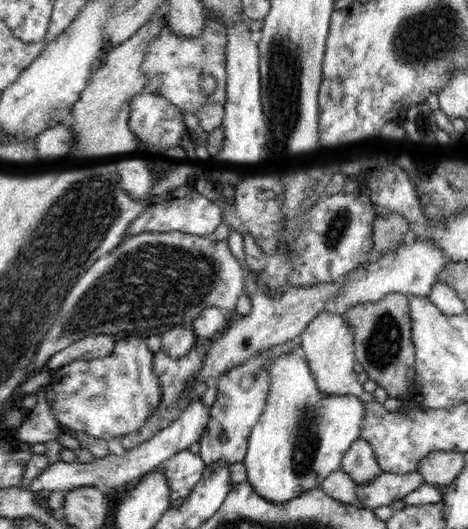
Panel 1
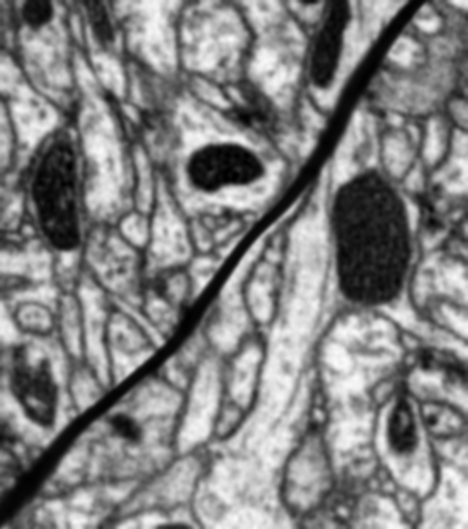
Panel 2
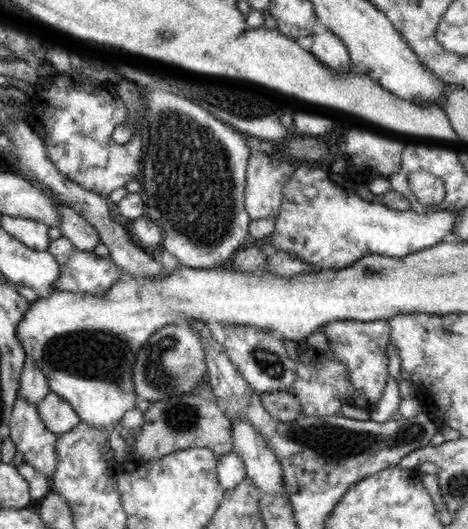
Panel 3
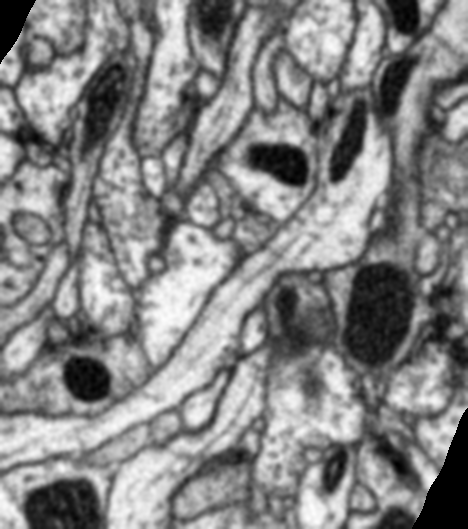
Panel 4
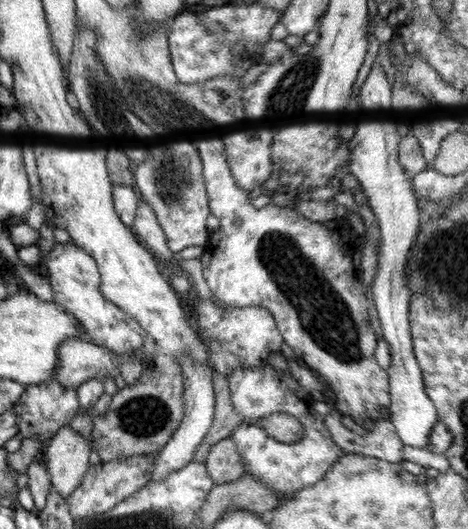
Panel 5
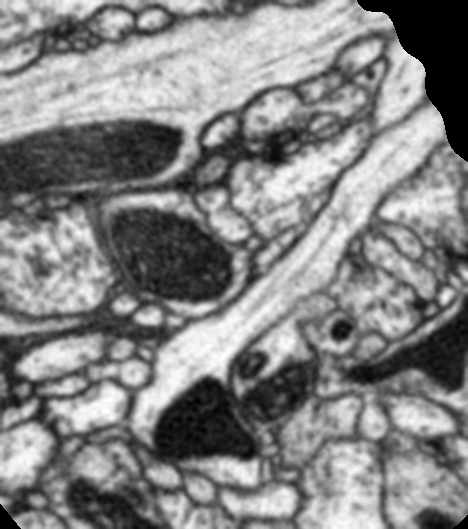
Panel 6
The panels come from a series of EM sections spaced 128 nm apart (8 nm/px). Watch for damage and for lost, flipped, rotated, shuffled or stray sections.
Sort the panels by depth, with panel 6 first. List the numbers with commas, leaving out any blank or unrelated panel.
6, 3, 1, 5, 4, 2

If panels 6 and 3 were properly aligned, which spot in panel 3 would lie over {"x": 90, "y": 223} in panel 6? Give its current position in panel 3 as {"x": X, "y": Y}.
{"x": 154, "y": 124}

